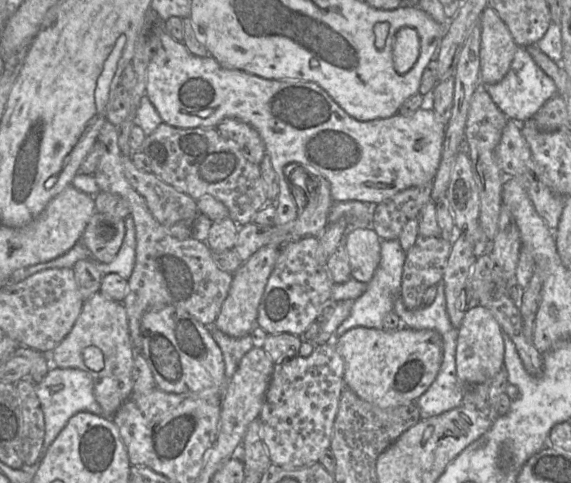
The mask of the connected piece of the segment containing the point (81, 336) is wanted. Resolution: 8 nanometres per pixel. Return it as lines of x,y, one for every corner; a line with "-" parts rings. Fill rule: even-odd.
100,291
94,293
84,301
72,330
49,354
49,358
52,366
88,372
93,379
94,396
103,411
102,416
113,417
133,392
134,348
123,302
115,301
-
89,346
95,346
102,351
104,367
99,372
91,370
85,364
83,352

